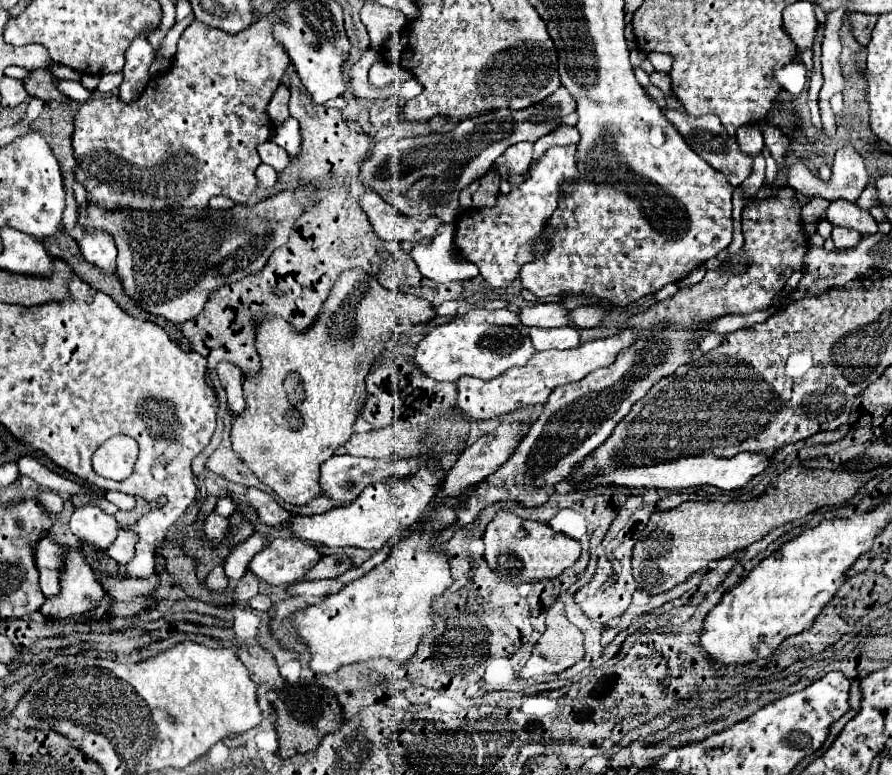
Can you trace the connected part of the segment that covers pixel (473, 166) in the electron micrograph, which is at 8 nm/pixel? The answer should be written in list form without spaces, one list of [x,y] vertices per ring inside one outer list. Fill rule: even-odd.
[[[560,85],[550,97],[522,111],[496,109],[460,121],[458,127],[450,133],[436,133],[428,137],[406,137],[394,141],[392,145],[388,145],[388,141],[382,141],[372,149],[370,157],[360,167],[360,181],[366,187],[374,189],[382,199],[392,203],[402,213],[418,215],[420,219],[436,215],[446,223],[454,223],[458,215],[458,193],[470,181],[484,175],[494,165],[494,161],[504,153],[506,147],[520,141],[534,143],[538,137],[554,131],[560,125],[560,119],[574,111],[576,103],[572,95]],[[428,173],[436,173],[436,185],[428,189],[428,197],[424,197],[420,205],[408,205],[404,201],[404,189],[412,181],[418,181]]]

